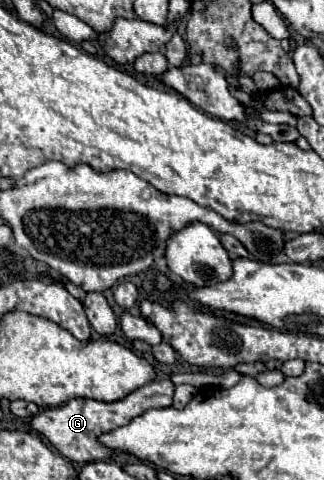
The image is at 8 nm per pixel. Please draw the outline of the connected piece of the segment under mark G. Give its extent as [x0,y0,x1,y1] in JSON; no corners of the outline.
[31,379,175,463]

